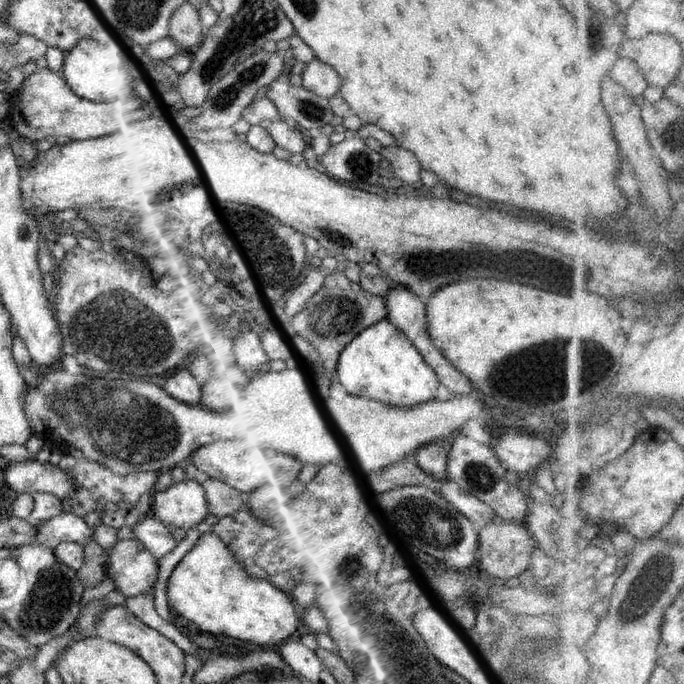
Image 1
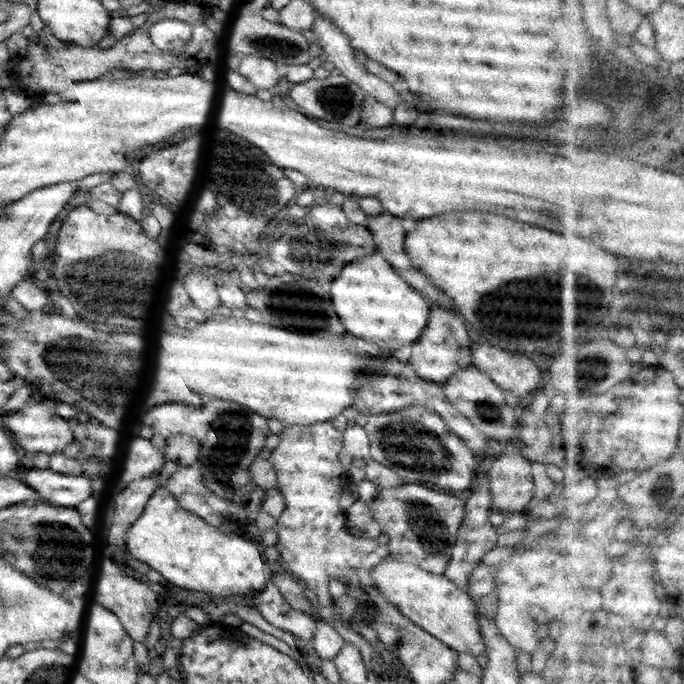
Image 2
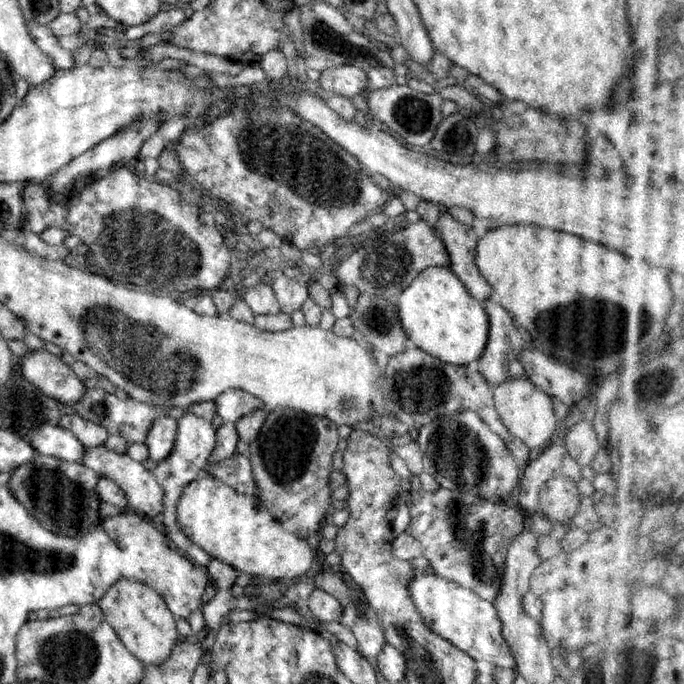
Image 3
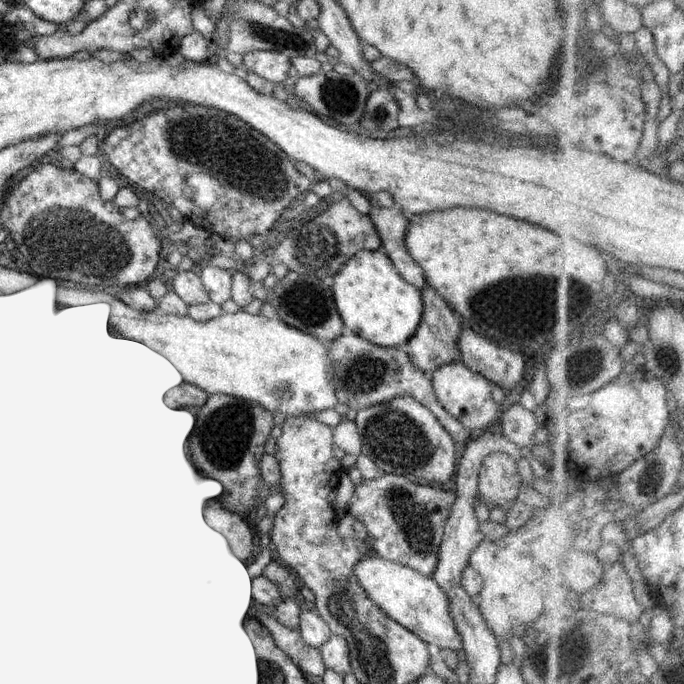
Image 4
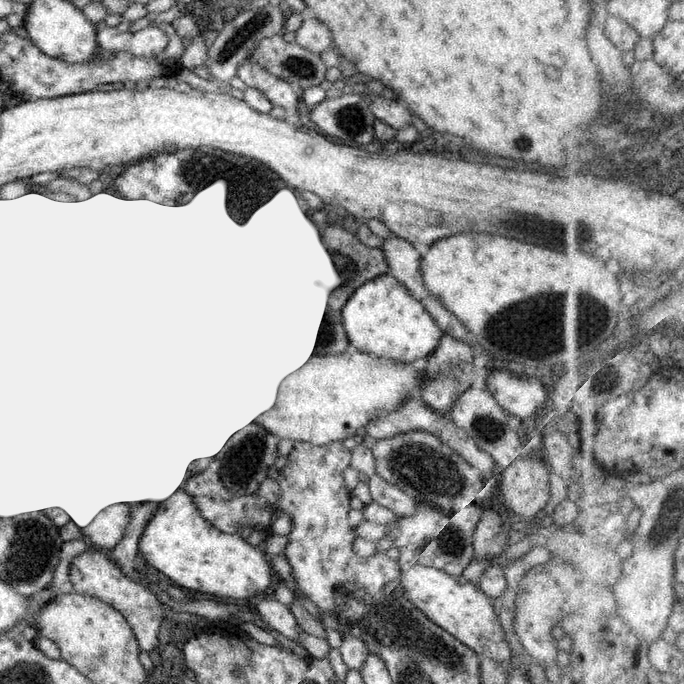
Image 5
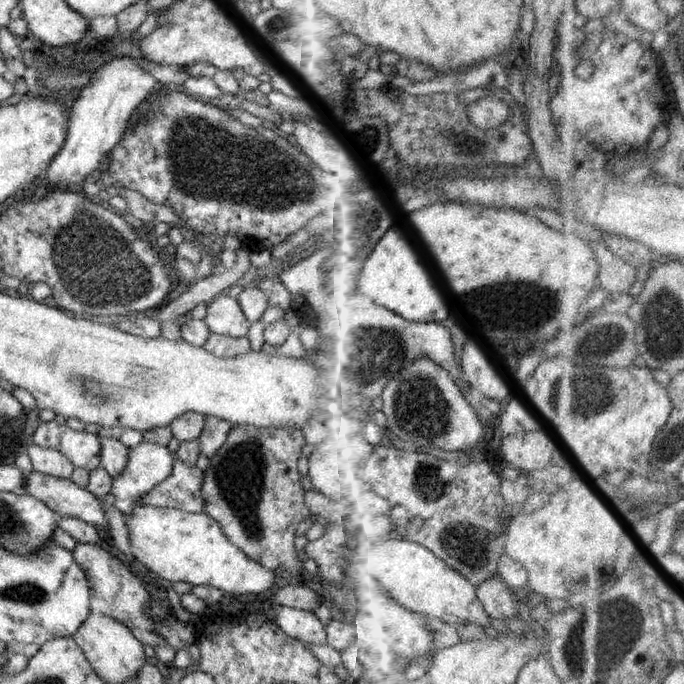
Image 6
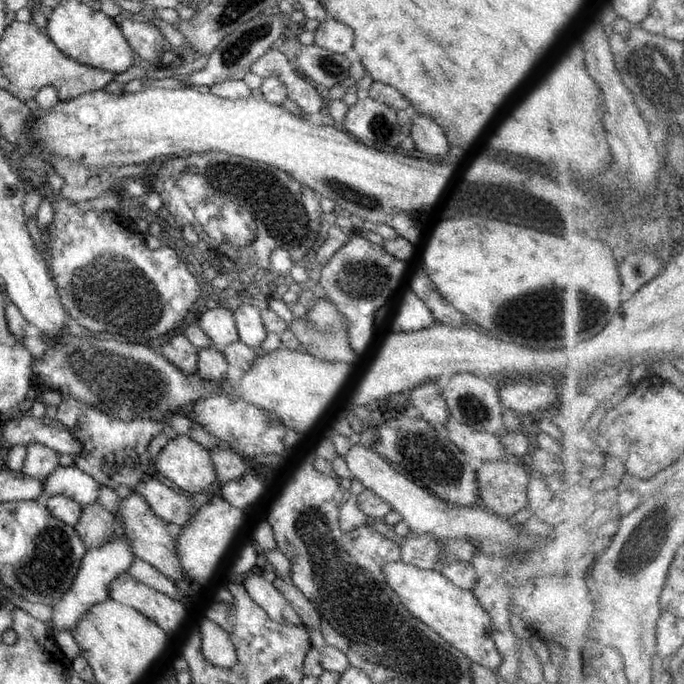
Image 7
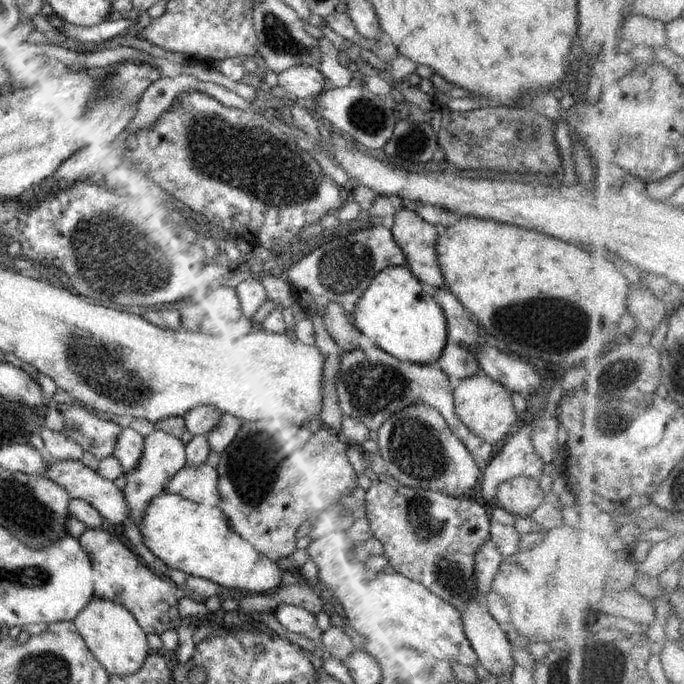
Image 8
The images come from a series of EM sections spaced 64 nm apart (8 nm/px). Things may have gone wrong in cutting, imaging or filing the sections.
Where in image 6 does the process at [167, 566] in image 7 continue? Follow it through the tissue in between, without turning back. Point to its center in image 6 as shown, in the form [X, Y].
[69, 499]

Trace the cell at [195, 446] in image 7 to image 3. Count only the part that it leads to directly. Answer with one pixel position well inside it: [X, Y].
[196, 439]

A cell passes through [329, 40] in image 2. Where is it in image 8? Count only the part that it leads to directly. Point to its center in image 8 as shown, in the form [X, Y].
[367, 22]

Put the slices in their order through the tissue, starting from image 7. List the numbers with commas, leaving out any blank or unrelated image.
7, 1, 5, 2, 4, 3, 8, 6

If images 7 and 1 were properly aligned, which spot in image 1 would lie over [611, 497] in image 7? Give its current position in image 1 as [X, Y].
[607, 555]

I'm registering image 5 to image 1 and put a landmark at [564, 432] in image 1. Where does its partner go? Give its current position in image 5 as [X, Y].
[564, 386]

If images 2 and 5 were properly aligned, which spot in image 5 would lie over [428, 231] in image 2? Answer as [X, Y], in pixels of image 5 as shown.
[437, 250]

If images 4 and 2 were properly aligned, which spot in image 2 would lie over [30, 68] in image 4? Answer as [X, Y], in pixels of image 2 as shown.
[59, 107]

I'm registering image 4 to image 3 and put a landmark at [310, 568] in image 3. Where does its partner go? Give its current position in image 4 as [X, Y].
[250, 554]

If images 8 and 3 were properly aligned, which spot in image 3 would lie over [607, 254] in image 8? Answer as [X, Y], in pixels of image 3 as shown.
[647, 256]

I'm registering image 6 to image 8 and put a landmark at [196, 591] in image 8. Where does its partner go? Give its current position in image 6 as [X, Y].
[194, 600]

